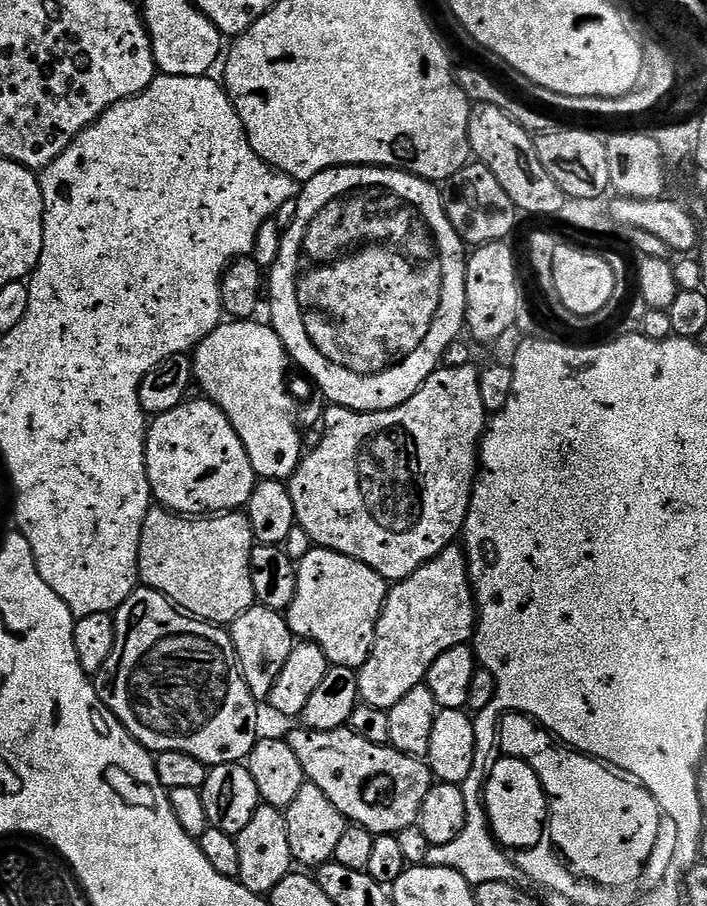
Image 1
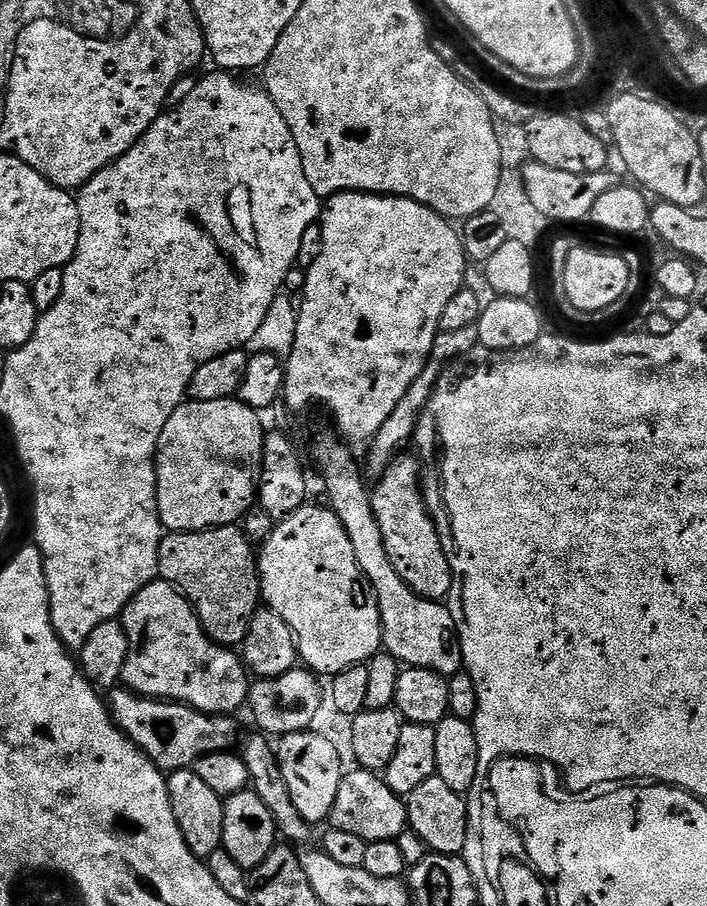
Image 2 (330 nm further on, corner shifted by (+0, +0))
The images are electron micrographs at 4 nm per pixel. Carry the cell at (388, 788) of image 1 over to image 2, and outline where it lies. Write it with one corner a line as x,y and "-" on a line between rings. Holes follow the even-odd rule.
127,690
113,691
111,696
110,711
116,727
165,773
192,768
206,754
226,752
237,747
236,724
231,715
212,716
209,712
199,712
189,704
177,704
175,700
153,700
151,696
140,696

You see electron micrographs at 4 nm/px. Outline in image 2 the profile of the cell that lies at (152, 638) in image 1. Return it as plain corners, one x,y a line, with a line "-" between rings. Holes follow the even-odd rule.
159,578
148,584
136,597
124,607
122,613
122,623
126,630
126,638
128,639
128,657
126,658
126,666
122,670
120,679
123,687
129,692
136,692
140,696
151,696
153,700
175,700
177,704
189,704
190,707
196,708
199,712
209,712
212,716
223,716
225,714
236,714
241,707
245,707
248,698
248,689
250,687
250,676
246,671
243,659
239,655
236,656
231,647
218,644
201,626
200,620
196,617
196,609
189,602
187,596
180,589
175,588
173,584
168,584
165,580

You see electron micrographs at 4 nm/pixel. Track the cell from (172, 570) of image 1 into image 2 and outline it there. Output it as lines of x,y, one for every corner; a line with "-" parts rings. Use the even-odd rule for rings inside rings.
239,527
207,528
204,532
168,532
160,542
158,566
159,579
173,584
187,596
204,631
216,643
243,645
248,624
258,611
262,597
258,560
253,545

